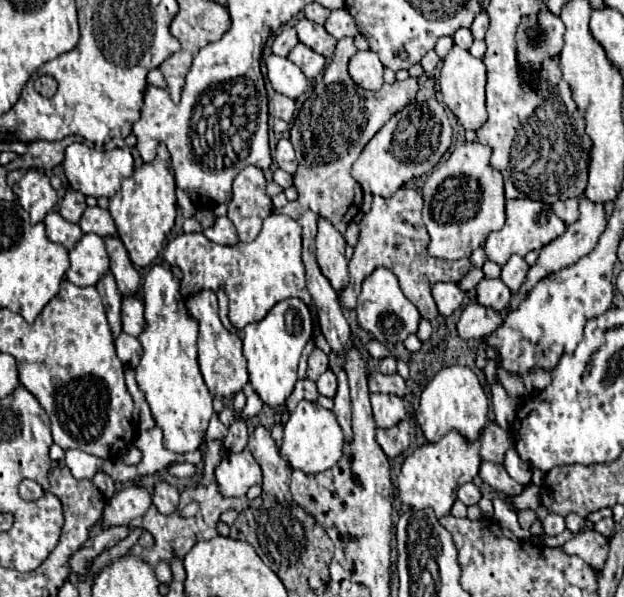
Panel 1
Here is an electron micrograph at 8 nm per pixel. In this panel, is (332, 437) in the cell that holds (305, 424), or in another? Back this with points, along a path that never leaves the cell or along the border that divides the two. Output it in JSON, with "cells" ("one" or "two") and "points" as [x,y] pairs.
{"cells":"one","points":[[319,432]]}

